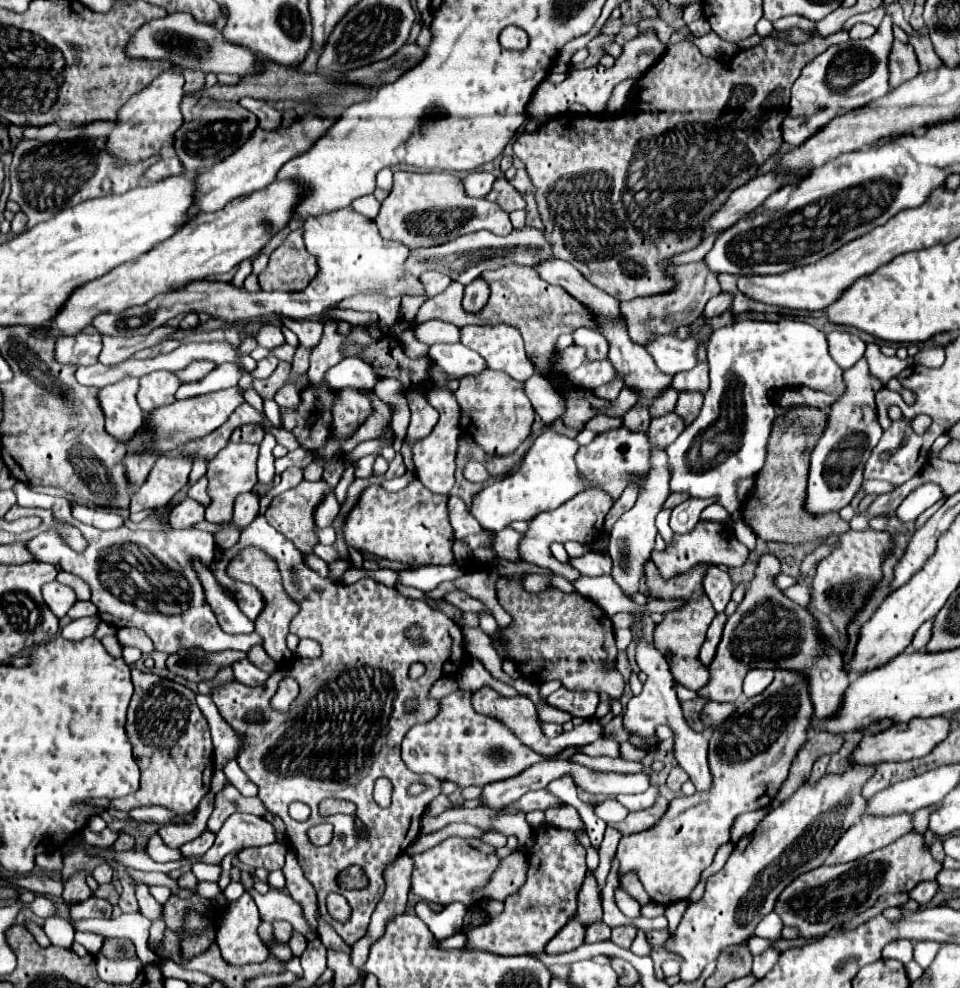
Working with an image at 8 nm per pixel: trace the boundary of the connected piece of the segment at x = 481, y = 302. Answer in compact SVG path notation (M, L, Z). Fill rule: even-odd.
M474 279L470 285L466 285L466 291L464 291L464 301L462 301L464 311L478 313L486 305L488 295L490 295L488 285L480 279Z

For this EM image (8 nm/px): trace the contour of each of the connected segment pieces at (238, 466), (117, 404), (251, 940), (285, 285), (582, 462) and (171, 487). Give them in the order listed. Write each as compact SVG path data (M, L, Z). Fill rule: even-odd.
M228 443L208 465L206 477L210 481L208 495L212 503L206 507L206 521L210 523L228 523L232 519L232 503L234 497L242 491L252 491L258 483L256 479L256 459L258 459L258 445L250 443Z
M126 377L100 389L98 401L106 417L106 431L118 441L130 441L142 425L144 413L136 403L138 379Z
M248 893L230 903L230 909L218 927L216 939L222 959L228 965L252 965L262 963L268 957L257 932L260 923L259 910Z
M302 229L290 231L282 245L272 251L268 267L258 275L260 287L266 291L298 291L318 273L318 261L304 247Z
M620 425L618 429L608 429L600 433L598 437L594 437L592 443L580 447L574 455L574 461L582 477L590 479L596 487L608 491L612 499L618 499L618 495L628 487L628 481L646 475L650 469L650 444L645 433L630 431Z
M158 457L146 483L132 497L130 513L166 505L188 481L192 469L190 457Z

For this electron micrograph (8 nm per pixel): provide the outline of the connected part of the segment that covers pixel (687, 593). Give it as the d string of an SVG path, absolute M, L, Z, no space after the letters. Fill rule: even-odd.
M646 561L646 565L644 565L646 587L648 587L650 599L658 599L658 601L680 599L680 601L684 601L682 607L664 613L662 615L664 619L660 623L656 623L656 627L654 627L654 647L670 661L670 671L672 671L674 679L680 685L684 685L686 689L692 689L692 691L698 691L710 679L708 669L698 661L698 651L700 651L700 647L706 639L708 625L716 617L716 611L714 611L710 599L704 593L704 587L702 587L702 581L704 581L708 567L710 565L694 565L694 569L690 569L690 573L686 573L682 577L672 577L670 581L662 581L658 567L652 561Z

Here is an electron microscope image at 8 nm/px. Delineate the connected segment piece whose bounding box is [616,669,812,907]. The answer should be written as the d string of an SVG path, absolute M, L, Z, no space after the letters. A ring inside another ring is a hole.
M776 669L774 681L766 691L762 691L762 695L746 699L722 725L714 729L708 749L712 787L706 793L694 793L692 797L682 795L672 799L666 813L662 815L660 821L654 823L654 827L620 839L618 853L616 853L620 863L618 877L624 877L626 873L634 871L642 881L646 893L650 895L650 901L660 903L662 907L668 907L680 899L688 899L690 891L696 887L700 879L700 873L712 865L718 847L730 841L730 829L736 817L746 811L764 809L776 799L782 783L788 779L788 771L796 753L800 751L802 743L808 739L810 717L812 717L812 703L808 697L806 679L798 677L796 673Z

